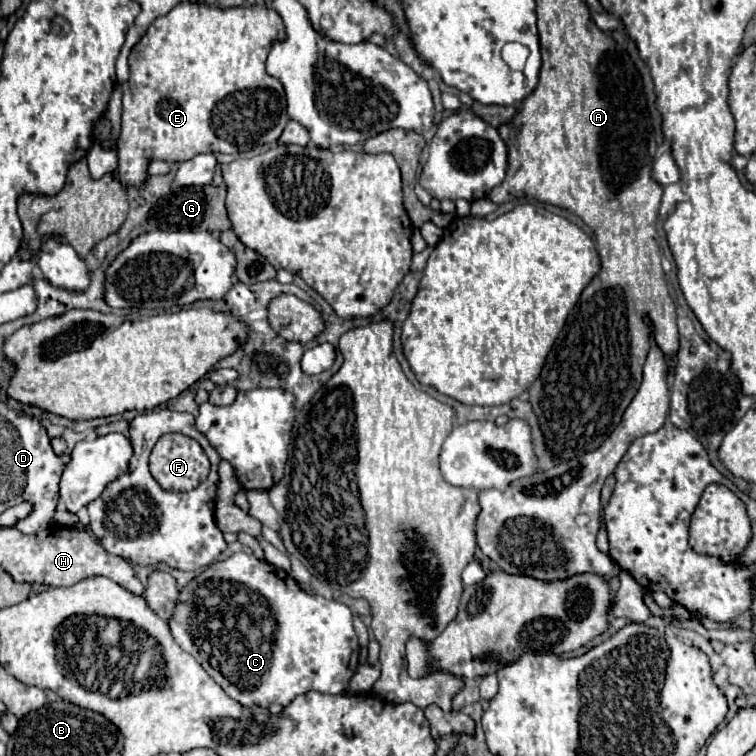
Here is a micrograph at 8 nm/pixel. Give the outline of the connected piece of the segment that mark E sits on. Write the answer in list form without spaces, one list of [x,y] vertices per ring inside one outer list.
[[[188,1],[188,3],[180,3],[176,5],[168,15],[156,19],[146,34],[132,47],[130,57],[128,57],[128,65],[130,65],[130,77],[128,81],[122,83],[122,133],[118,139],[118,181],[122,183],[122,187],[136,187],[142,189],[146,179],[148,179],[148,163],[152,159],[160,159],[160,161],[168,161],[168,163],[182,163],[192,159],[194,155],[200,153],[246,153],[252,147],[258,145],[268,145],[272,141],[276,141],[288,121],[286,115],[286,97],[284,97],[284,87],[282,83],[266,73],[266,57],[272,49],[272,43],[276,39],[284,39],[284,23],[280,19],[280,15],[264,5],[248,5],[248,7],[216,7],[216,5],[206,5],[202,1]]]

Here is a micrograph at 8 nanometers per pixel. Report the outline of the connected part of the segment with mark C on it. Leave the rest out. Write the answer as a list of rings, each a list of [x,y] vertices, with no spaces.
[[[234,553],[224,561],[212,563],[208,569],[204,569],[200,575],[196,575],[180,591],[180,597],[176,601],[176,607],[174,607],[174,613],[172,613],[170,621],[168,621],[168,625],[170,625],[170,631],[172,631],[174,639],[176,639],[176,643],[204,667],[204,671],[228,693],[228,697],[232,697],[234,701],[238,701],[238,703],[242,703],[246,707],[252,707],[252,705],[270,707],[272,703],[280,703],[280,705],[286,707],[294,697],[298,697],[302,693],[308,693],[308,691],[320,691],[320,693],[328,693],[328,695],[344,693],[348,683],[350,683],[350,679],[352,679],[352,675],[358,669],[360,645],[358,645],[358,639],[356,639],[356,633],[354,633],[354,627],[352,627],[352,611],[346,605],[342,605],[342,603],[338,603],[334,599],[328,601],[322,595],[304,593],[288,573],[284,573],[282,569],[272,567],[266,561],[256,559],[252,553]]]

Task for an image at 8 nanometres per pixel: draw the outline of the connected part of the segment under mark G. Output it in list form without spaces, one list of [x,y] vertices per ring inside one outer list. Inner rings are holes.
[[[204,185],[204,187],[180,187],[160,199],[160,203],[152,209],[152,223],[158,229],[176,229],[176,231],[212,231],[222,233],[232,227],[226,215],[226,187],[220,185]]]

